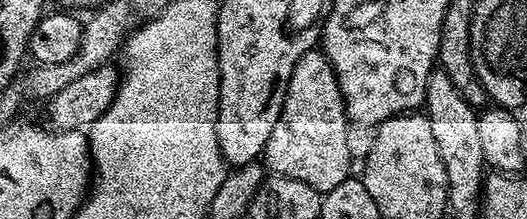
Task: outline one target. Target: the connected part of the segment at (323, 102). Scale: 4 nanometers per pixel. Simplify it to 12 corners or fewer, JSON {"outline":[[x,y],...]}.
{"outline":[[311,48],[293,66],[263,148],[268,173],[319,188],[351,164],[333,66]]}

